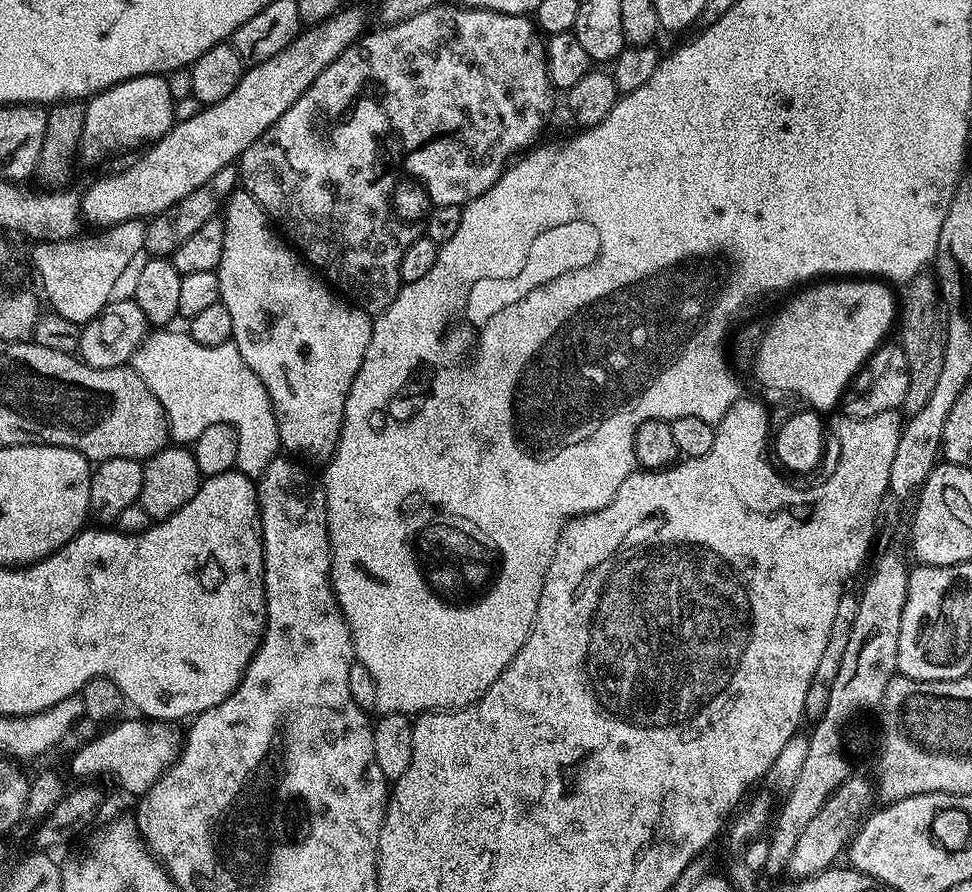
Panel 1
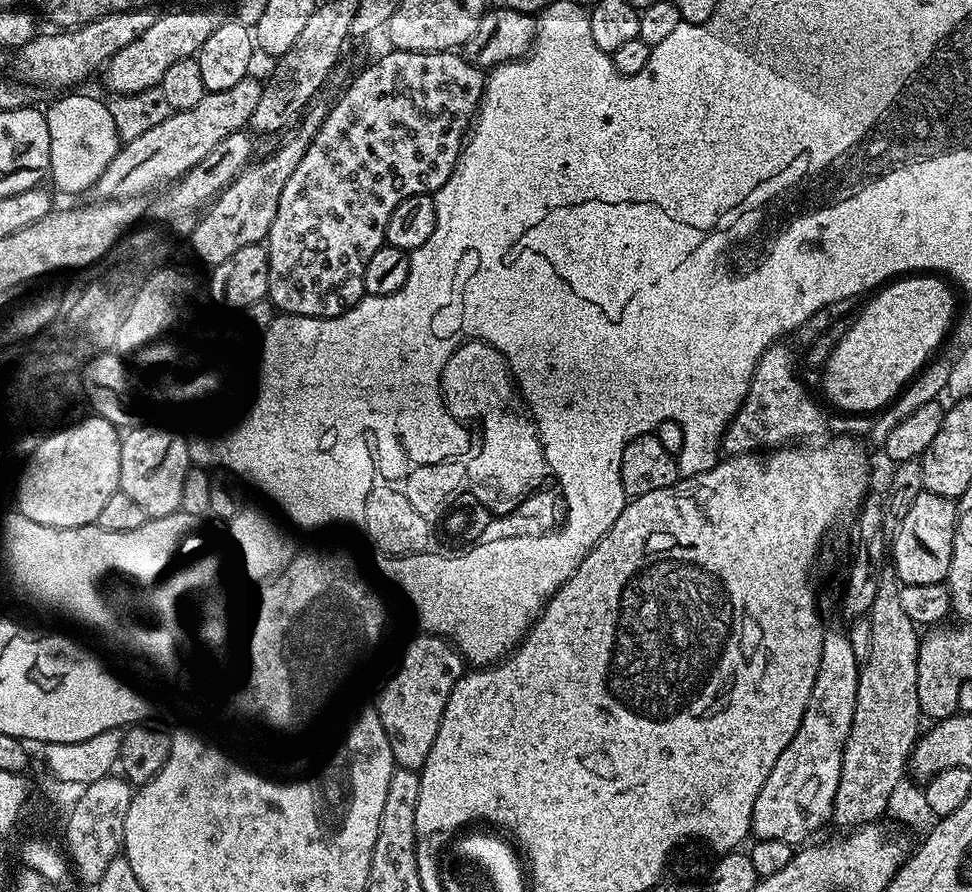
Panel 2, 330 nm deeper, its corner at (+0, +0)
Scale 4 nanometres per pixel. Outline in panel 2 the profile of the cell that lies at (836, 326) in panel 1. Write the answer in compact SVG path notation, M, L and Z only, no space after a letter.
M912 274L883 285L824 364L824 392L829 402L844 412L876 414L887 408L929 363L931 352L943 342L952 324L956 304L947 286L932 274Z

